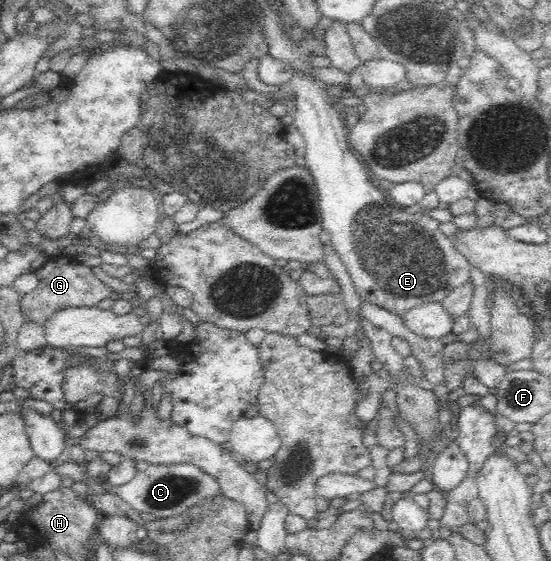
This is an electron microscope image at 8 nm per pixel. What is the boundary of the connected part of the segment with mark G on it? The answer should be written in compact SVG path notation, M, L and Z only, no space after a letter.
M65 255L51 257L35 273L39 285L29 294L22 295L21 298L20 309L24 321L43 325L58 311L65 308L95 308L100 302L117 293L109 286L104 286L103 282L93 275L91 267L83 265L70 257L65 257Z

